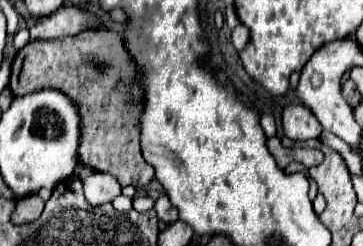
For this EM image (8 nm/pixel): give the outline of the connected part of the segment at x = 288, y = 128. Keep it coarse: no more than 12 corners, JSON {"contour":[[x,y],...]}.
{"contour":[[300,103],[284,107],[282,129],[292,141],[320,139],[322,125]]}

